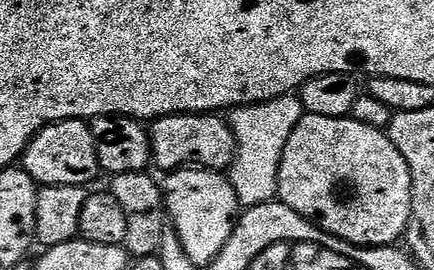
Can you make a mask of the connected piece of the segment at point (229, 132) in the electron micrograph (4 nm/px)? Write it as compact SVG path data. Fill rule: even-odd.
M182 114L179 116L162 116L149 128L151 134L151 158L154 167L160 168L163 174L175 171L176 168L198 166L216 170L230 169L235 161L235 135L230 123L219 114Z

